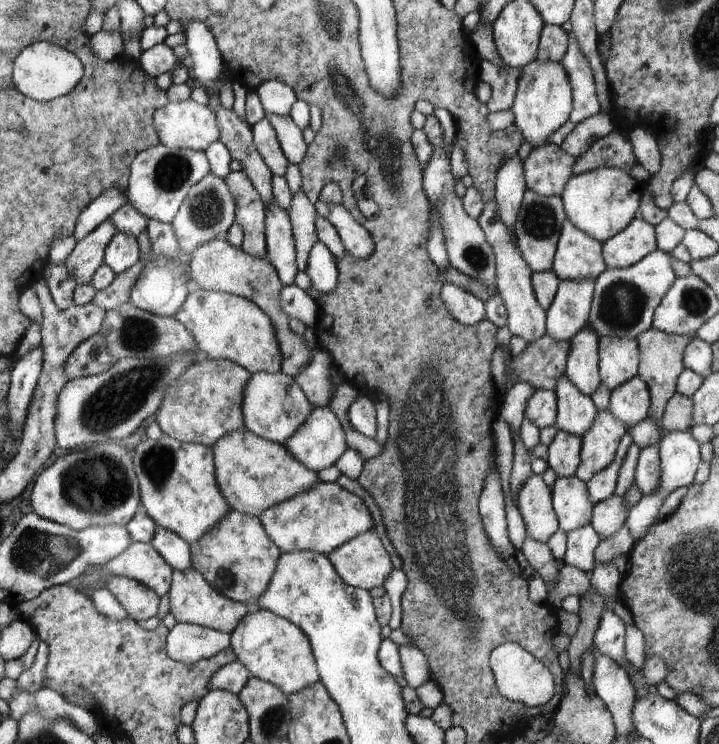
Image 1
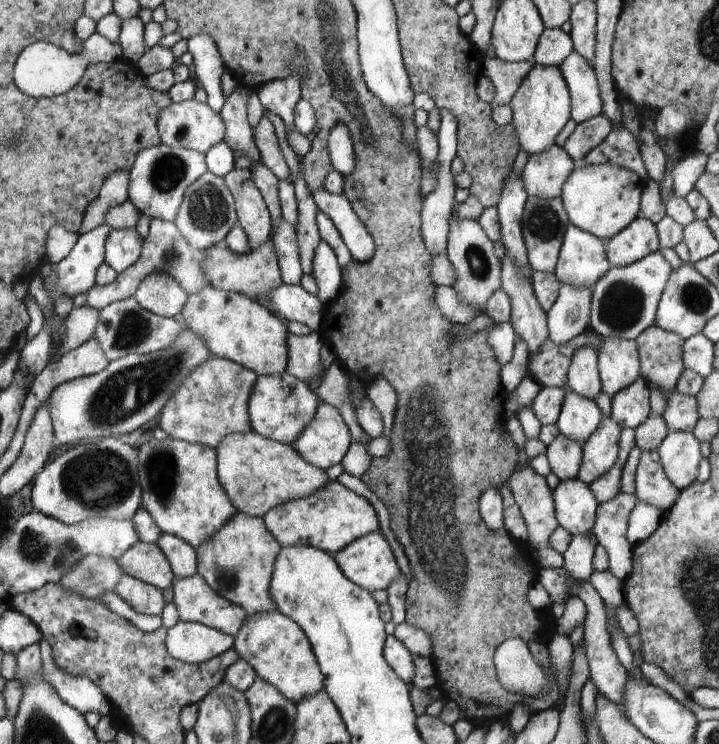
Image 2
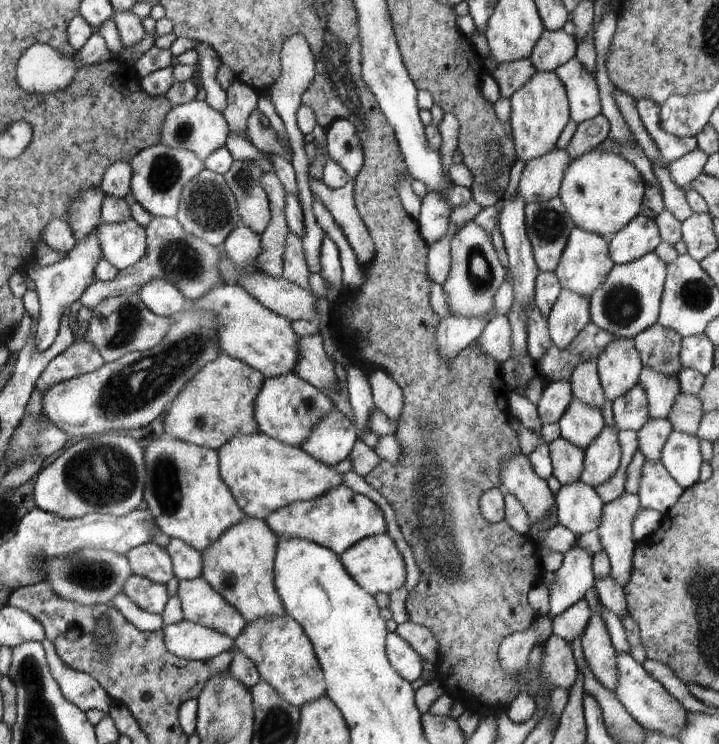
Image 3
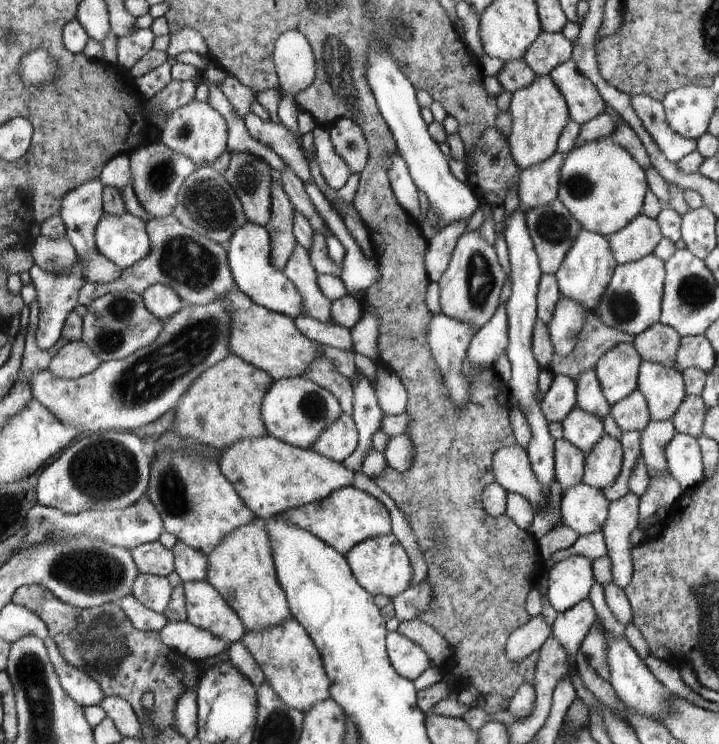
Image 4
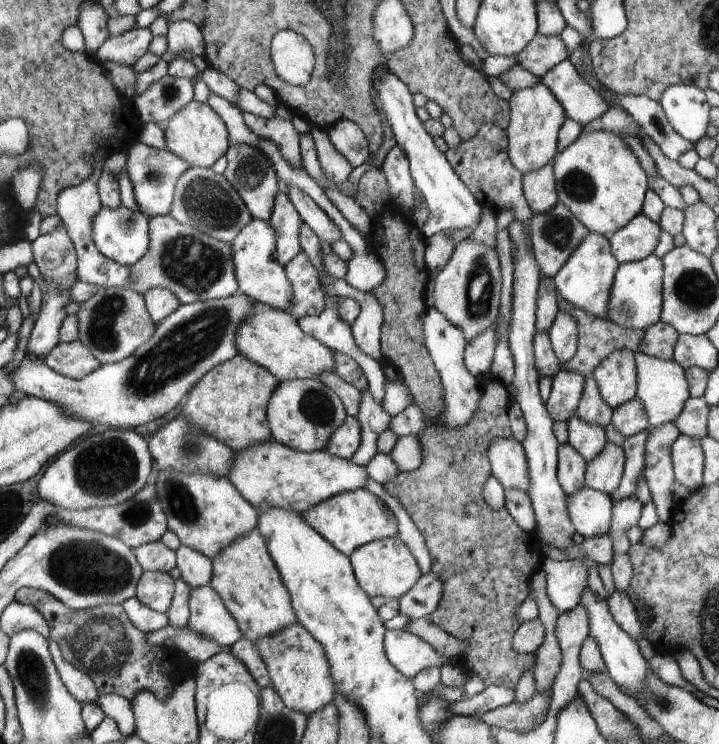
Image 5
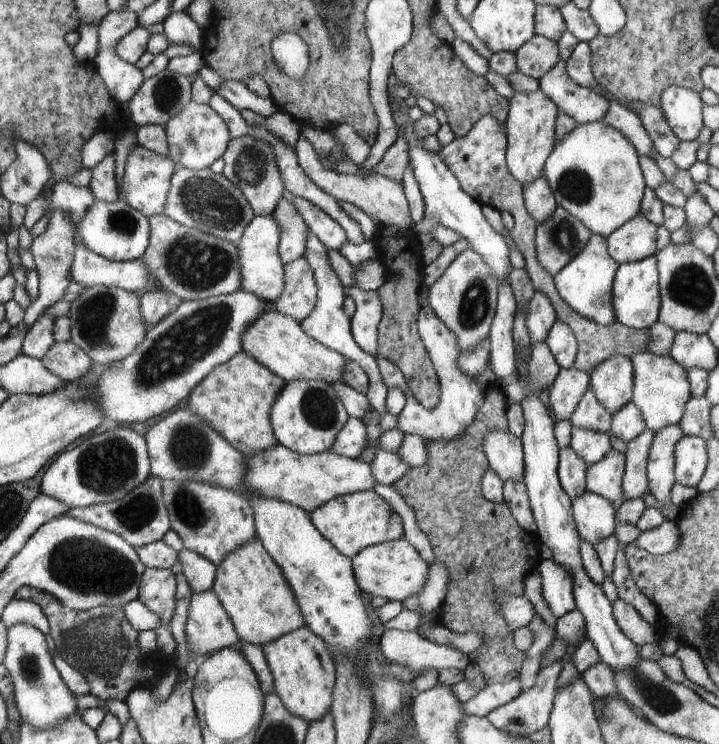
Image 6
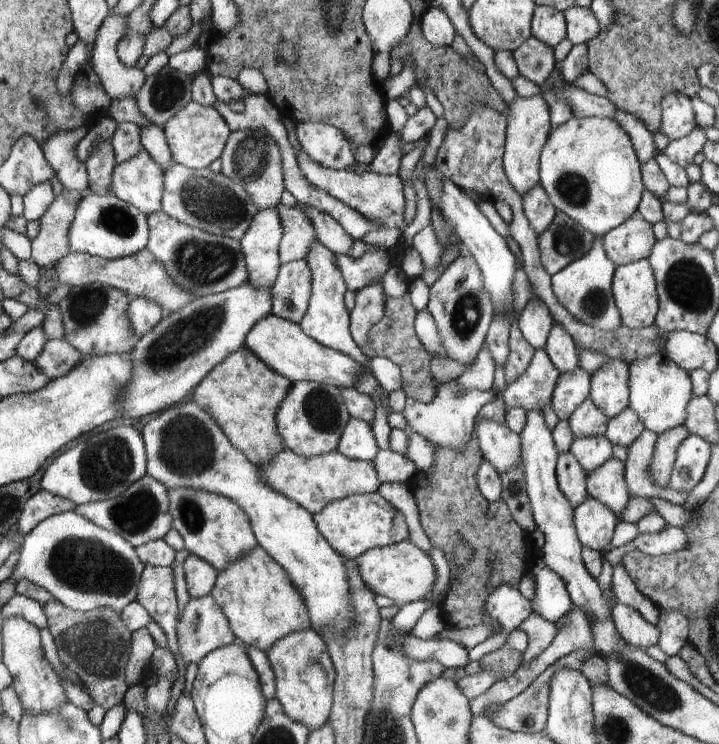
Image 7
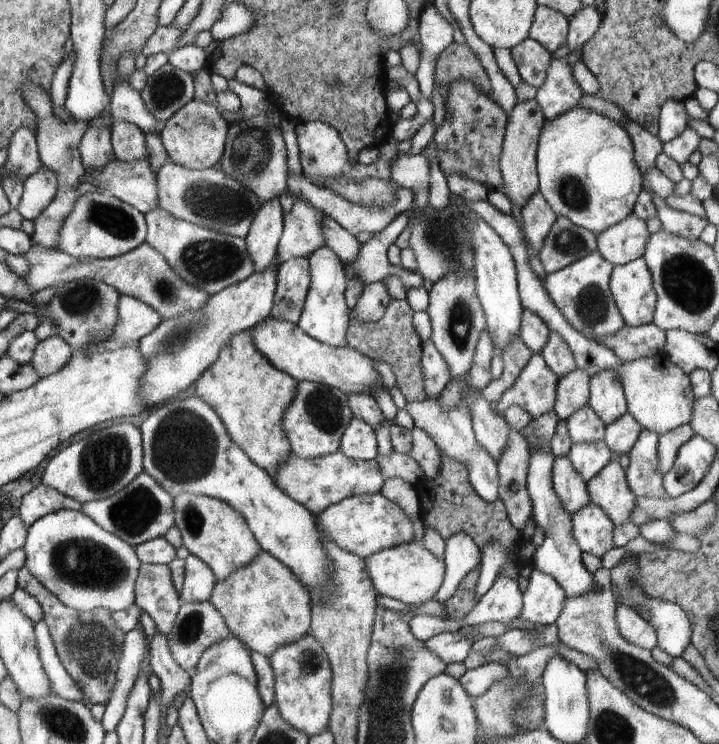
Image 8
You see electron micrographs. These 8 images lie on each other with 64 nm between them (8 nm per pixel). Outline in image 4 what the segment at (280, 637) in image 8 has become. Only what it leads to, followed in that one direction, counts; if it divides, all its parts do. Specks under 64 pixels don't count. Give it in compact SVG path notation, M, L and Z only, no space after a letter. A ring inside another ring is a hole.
M256 517L222 537L209 552L206 581L237 612L246 631L259 631L280 624L291 616L284 591L278 584L264 519Z

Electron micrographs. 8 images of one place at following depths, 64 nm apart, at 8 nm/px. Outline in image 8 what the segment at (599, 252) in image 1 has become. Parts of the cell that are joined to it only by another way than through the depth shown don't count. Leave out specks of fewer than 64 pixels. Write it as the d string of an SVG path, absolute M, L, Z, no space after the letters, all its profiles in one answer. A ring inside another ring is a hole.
M596 250L559 271L548 273L544 282L547 295L567 321L580 334L596 342L603 336L618 332L625 325L609 287L613 268L614 265Z

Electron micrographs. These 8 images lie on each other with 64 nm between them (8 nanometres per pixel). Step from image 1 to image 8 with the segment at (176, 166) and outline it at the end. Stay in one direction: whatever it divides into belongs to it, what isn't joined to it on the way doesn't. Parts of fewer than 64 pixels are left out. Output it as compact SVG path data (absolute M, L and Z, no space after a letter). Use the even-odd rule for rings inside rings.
M114 158L100 172L90 173L85 169L83 180L128 203L143 215L160 207L157 172L146 159L124 162Z

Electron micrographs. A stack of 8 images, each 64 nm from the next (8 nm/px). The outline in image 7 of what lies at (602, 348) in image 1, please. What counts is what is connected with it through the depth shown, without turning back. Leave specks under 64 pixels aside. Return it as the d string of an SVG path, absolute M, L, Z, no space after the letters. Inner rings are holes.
M621 358L608 359L591 375L589 397L609 418L629 406L629 363Z

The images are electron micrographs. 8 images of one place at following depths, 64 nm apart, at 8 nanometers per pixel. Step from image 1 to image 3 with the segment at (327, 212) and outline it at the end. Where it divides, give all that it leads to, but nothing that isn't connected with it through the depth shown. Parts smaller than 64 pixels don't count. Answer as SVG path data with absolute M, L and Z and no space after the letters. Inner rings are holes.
M308 176L307 179L313 198L330 212L348 245L356 254L358 263L362 266L372 263L375 245L357 209L354 208L354 180L351 179L346 186L334 190L328 188L322 181L312 180Z

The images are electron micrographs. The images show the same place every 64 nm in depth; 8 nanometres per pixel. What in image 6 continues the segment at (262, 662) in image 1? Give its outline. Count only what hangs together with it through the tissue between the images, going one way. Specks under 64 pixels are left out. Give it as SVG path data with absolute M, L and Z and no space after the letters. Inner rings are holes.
M304 626L284 633L279 639L265 642L261 647L273 676L275 693L294 716L311 723L331 710L335 662L319 636Z

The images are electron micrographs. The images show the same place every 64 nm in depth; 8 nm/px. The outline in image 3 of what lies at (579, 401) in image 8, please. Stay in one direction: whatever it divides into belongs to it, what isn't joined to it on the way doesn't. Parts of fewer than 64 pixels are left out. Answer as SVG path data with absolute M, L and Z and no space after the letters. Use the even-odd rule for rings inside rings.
M568 381L548 384L537 405L537 414L541 425L558 423L573 397Z

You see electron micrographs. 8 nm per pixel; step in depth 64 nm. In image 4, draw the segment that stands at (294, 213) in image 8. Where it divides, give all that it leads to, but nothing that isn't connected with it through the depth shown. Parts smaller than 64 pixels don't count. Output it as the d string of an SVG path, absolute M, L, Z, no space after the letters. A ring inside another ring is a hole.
M272 180L270 194L271 217L265 226L271 242L269 261L275 269L282 271L296 242L293 231L294 206L277 181Z

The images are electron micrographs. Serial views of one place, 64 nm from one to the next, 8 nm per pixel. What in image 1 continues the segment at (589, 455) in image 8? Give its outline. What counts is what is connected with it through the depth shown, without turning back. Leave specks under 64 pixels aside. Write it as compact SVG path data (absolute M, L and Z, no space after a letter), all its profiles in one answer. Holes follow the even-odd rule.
M565 373L556 380L554 392L558 404L555 423L557 430L582 438L596 420L596 414L599 412L596 406L568 380Z

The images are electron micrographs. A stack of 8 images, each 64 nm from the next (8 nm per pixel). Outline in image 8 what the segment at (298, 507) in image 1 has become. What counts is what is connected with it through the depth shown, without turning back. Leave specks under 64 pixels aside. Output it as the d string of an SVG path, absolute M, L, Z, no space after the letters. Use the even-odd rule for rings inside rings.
M382 493L352 495L329 504L317 515L319 530L337 547L364 558L372 553L413 540L413 526L408 515Z

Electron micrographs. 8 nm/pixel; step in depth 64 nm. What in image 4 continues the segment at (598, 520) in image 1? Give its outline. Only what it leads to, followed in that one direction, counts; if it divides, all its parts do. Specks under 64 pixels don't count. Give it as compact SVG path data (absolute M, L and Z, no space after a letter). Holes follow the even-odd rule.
M626 493L622 498L609 504L608 516L601 533L611 560L613 581L625 589L632 580L633 547L628 540L638 525L638 496Z

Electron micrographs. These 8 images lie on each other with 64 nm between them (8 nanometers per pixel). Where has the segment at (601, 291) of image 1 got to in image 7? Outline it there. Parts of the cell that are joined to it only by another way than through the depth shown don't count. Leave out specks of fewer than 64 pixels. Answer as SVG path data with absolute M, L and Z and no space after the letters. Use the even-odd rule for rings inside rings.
M647 258L617 265L611 291L622 325L631 329L654 326L659 309L656 287L654 271Z

